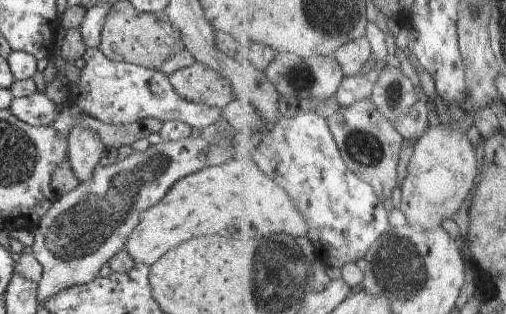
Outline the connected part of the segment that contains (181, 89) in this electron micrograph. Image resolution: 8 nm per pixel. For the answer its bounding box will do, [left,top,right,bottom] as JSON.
[169,61,235,110]

